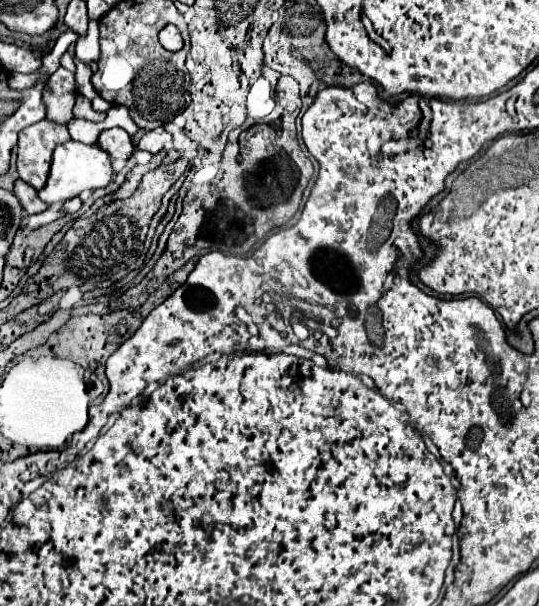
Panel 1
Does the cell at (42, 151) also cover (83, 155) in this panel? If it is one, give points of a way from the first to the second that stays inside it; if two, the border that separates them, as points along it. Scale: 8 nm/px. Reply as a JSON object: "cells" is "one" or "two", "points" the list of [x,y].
{"cells":"two","points":[[37,191],[46,185],[53,151],[60,144],[65,144],[71,140]]}

